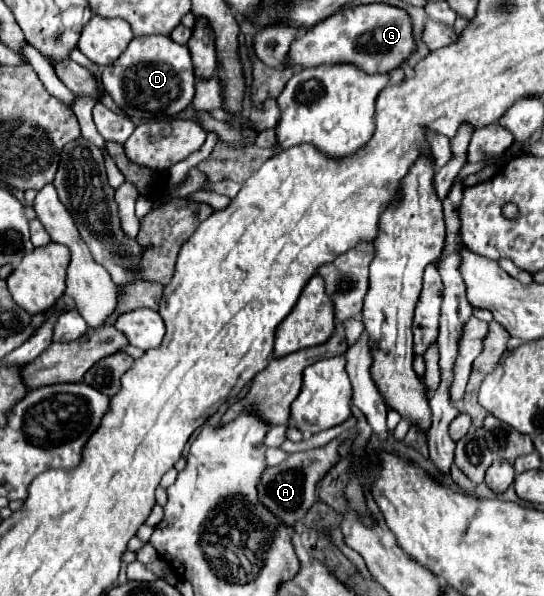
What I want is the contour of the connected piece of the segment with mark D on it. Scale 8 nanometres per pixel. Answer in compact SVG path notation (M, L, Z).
M169 36L133 38L119 60L103 70L101 82L115 104L137 120L175 116L191 104L195 94L191 54L187 46L173 42Z

